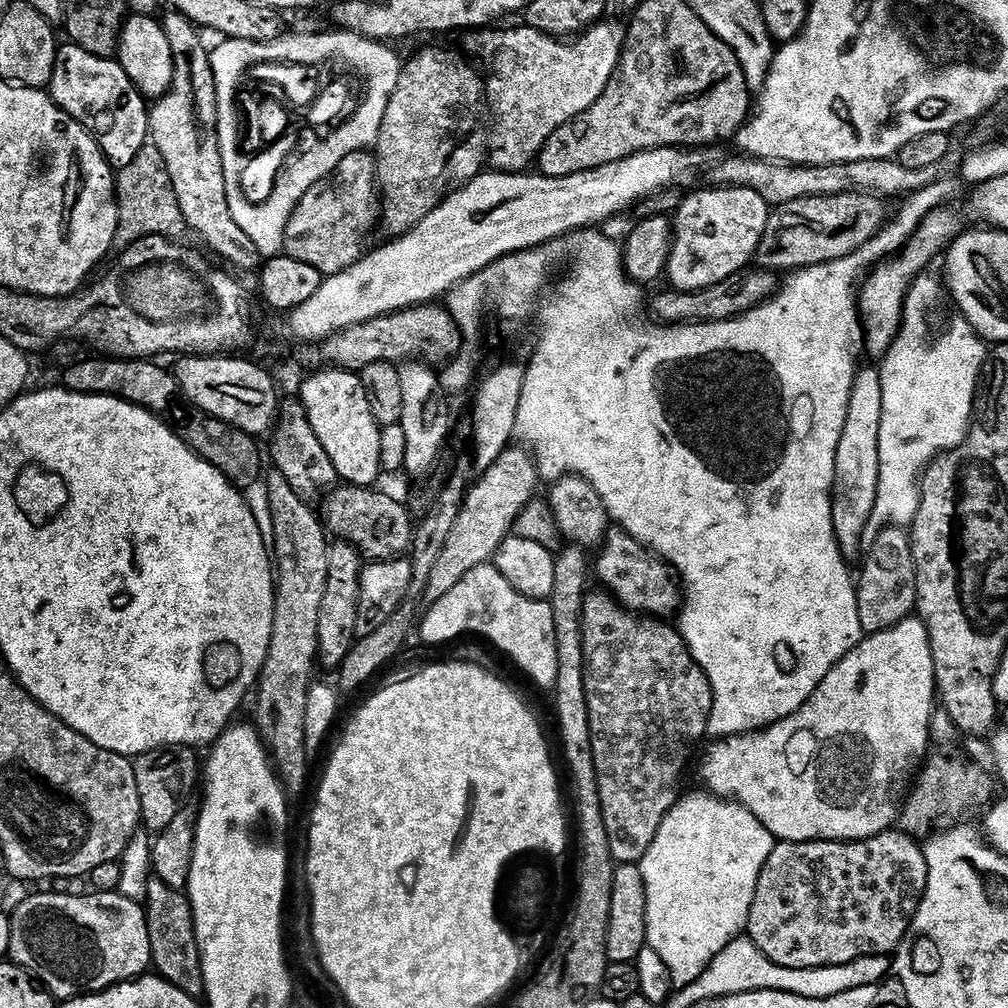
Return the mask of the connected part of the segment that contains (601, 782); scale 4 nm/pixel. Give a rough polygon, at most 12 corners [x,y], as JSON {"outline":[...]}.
{"outline":[[584,597],[617,864],[639,864],[712,709],[679,627]]}

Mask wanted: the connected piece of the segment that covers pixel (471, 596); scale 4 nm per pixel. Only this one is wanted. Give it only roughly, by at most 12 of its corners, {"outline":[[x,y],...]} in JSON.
{"outline":[[476,564],[427,609],[420,636],[477,632],[540,688],[558,678],[554,614]]}

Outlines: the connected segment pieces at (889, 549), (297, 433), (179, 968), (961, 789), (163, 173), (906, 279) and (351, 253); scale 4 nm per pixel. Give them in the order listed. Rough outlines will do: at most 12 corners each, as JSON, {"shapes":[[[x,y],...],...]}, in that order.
{"shapes":[[[881,528],[856,597],[865,634],[916,612],[912,538]],[[281,401],[273,467],[301,494],[339,476],[305,406]],[[148,881],[152,968],[203,997],[202,954],[183,891]],[[934,756],[902,808],[903,831],[966,806],[989,803],[988,774],[956,758]],[[149,142],[115,173],[118,240],[185,227],[166,158]],[[951,207],[931,212],[858,292],[864,340],[887,354],[916,277],[961,235]],[[351,152],[300,198],[283,255],[327,278],[362,255],[376,162]]]}

